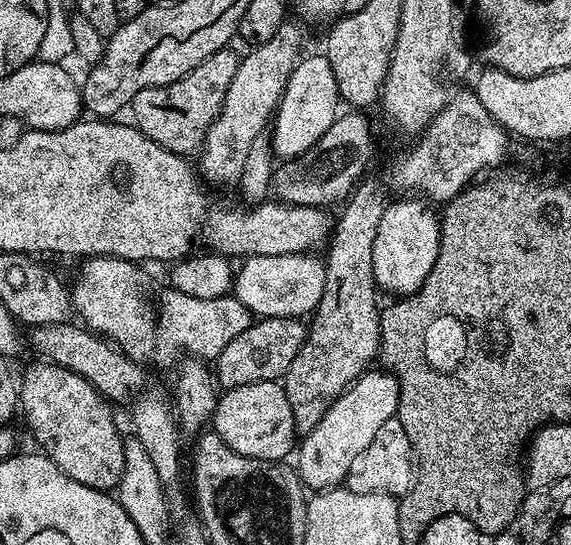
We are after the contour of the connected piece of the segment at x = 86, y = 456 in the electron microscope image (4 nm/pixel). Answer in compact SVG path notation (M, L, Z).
M43 363L47 365L31 365L23 373L23 381L17 385L17 401L21 406L21 417L27 420L31 433L40 450L58 469L65 471L69 479L77 479L77 483L85 483L85 487L93 487L111 491L118 486L121 475L125 471L124 438L119 437L119 429L115 426L115 413L112 402L95 389L93 383L81 375L66 369L63 365Z

